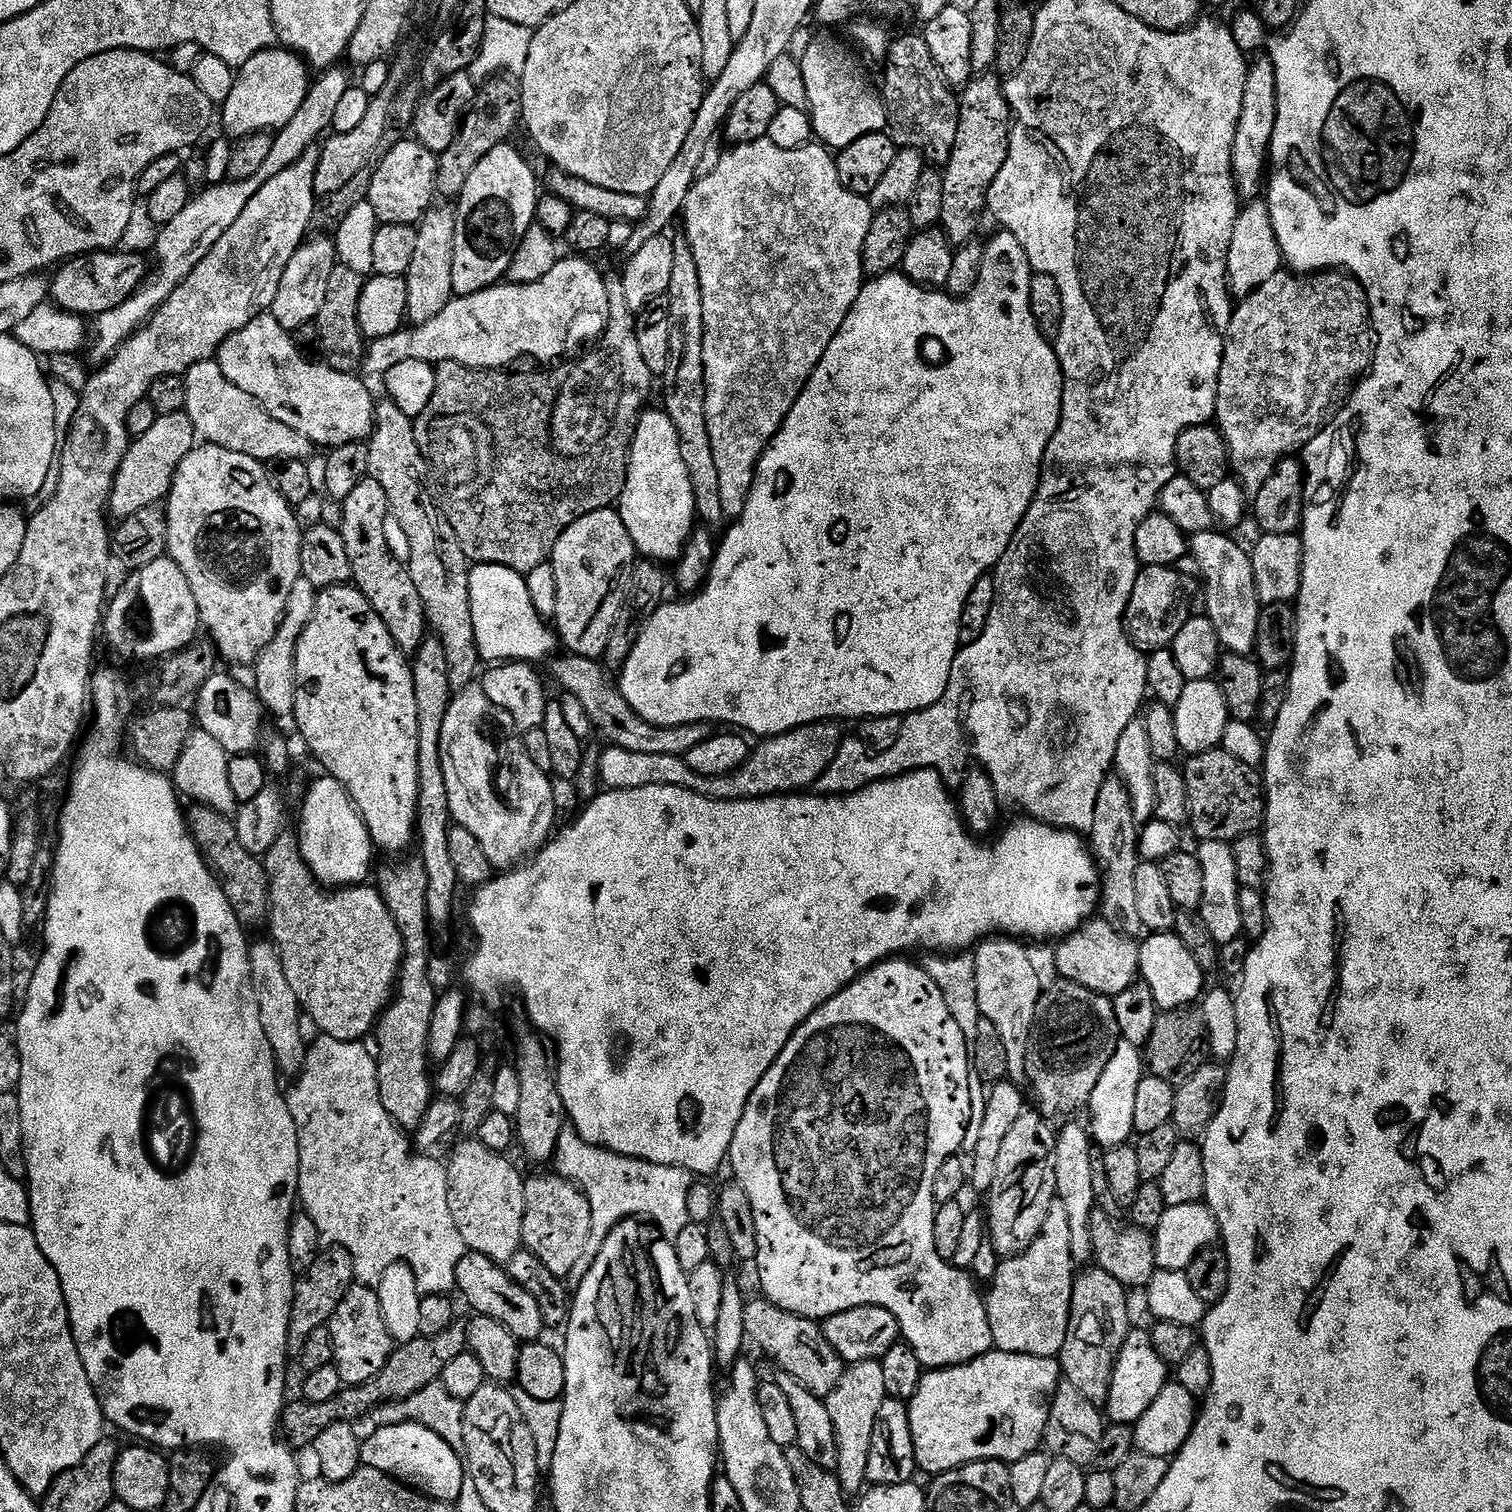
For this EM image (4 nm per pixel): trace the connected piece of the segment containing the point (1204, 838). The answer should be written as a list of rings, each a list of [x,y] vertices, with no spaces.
[[[1223,748],[1189,757],[1183,774],[1187,788],[1189,825],[1203,843],[1229,843],[1238,837],[1255,835],[1264,823],[1264,785],[1259,769],[1247,766]]]

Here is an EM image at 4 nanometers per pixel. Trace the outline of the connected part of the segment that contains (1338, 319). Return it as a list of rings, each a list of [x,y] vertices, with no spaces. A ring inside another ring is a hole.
[[[1281,270],[1278,274],[1274,274],[1274,278],[1270,278],[1270,282],[1262,282],[1258,290],[1243,297],[1233,307],[1232,317],[1224,332],[1224,353],[1222,354],[1222,370],[1218,378],[1218,398],[1214,420],[1224,435],[1231,471],[1235,479],[1244,485],[1249,497],[1255,498],[1260,487],[1266,482],[1266,478],[1274,474],[1278,462],[1307,448],[1308,443],[1332,422],[1332,419],[1340,413],[1340,409],[1348,402],[1358,378],[1369,371],[1374,360],[1374,344],[1369,332],[1368,295],[1364,293],[1364,288],[1358,281],[1343,270],[1320,270],[1315,274],[1293,274],[1291,271]]]

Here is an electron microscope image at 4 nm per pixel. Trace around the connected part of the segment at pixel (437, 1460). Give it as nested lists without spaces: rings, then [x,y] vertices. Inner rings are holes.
[[[405,1423],[377,1427],[361,1443],[360,1463],[373,1468],[415,1488],[430,1500],[457,1501],[462,1484],[466,1479],[466,1464],[461,1453],[456,1452],[447,1442],[422,1424]]]

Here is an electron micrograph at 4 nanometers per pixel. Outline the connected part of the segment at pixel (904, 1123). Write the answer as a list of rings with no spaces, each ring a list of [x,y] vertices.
[[[889,958],[883,960],[881,964],[875,964],[869,972],[863,972],[853,984],[842,989],[834,998],[827,1000],[818,1010],[814,1010],[814,1014],[810,1014],[810,1018],[806,1018],[806,1022],[802,1022],[802,1026],[798,1026],[796,1033],[786,1042],[782,1054],[778,1054],[774,1066],[770,1066],[770,1070],[766,1070],[762,1082],[758,1082],[754,1094],[750,1094],[748,1105],[742,1114],[742,1122],[738,1122],[738,1130],[734,1130],[730,1165],[732,1164],[733,1172],[731,1175],[736,1183],[740,1184],[742,1190],[746,1192],[754,1214],[754,1230],[758,1238],[754,1267],[760,1271],[760,1288],[764,1291],[761,1292],[763,1299],[790,1314],[805,1316],[808,1320],[817,1322],[823,1322],[828,1316],[838,1314],[842,1310],[854,1310],[858,1306],[882,1306],[886,1310],[890,1310],[890,1314],[894,1314],[894,1318],[898,1318],[901,1337],[912,1347],[914,1354],[918,1354],[918,1362],[924,1365],[925,1369],[935,1370],[937,1368],[953,1368],[959,1364],[970,1362],[974,1358],[993,1351],[994,1345],[990,1334],[990,1322],[988,1321],[988,1305],[977,1281],[965,1269],[956,1268],[951,1262],[943,1260],[938,1254],[938,1250],[934,1250],[934,1218],[938,1207],[934,1198],[934,1178],[938,1175],[938,1169],[941,1168],[942,1162],[946,1162],[952,1156],[957,1155],[961,1151],[959,1148],[963,1146],[964,1139],[967,1136],[969,1139],[970,1136],[967,1124],[972,1120],[972,1084],[974,1085],[974,1077],[970,1067],[970,1040],[969,1037],[962,1034],[962,1030],[958,1030],[958,1022],[954,1022],[954,1018],[950,1014],[950,1010],[946,1006],[946,998],[942,998],[942,990],[938,990],[938,982],[934,982],[934,978],[930,978],[930,974],[926,974],[926,970],[919,963],[911,964],[908,960],[911,959]]]

